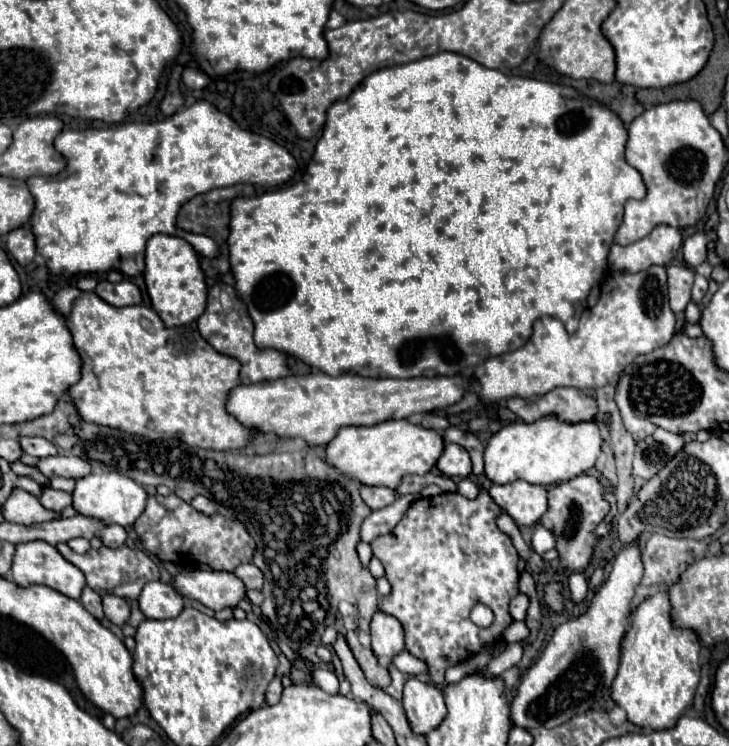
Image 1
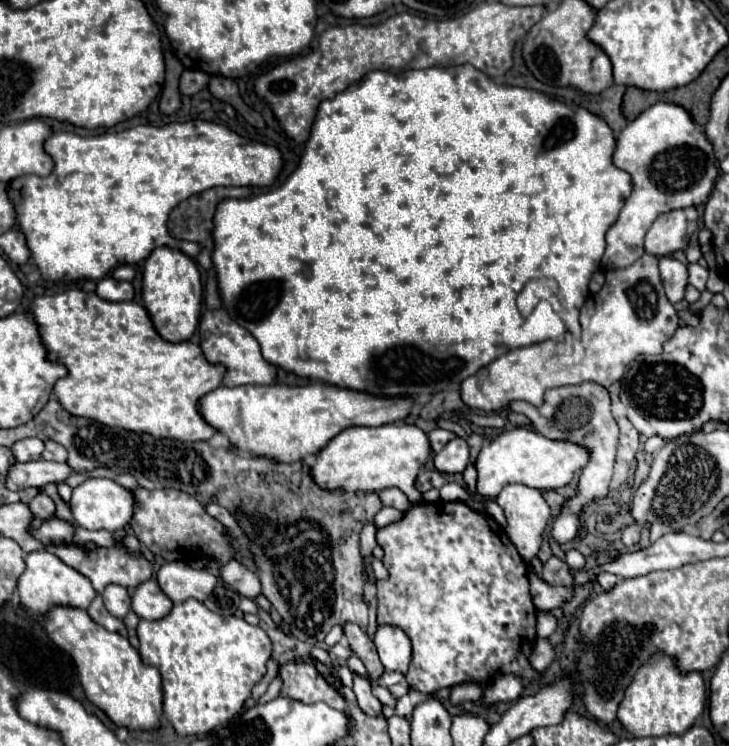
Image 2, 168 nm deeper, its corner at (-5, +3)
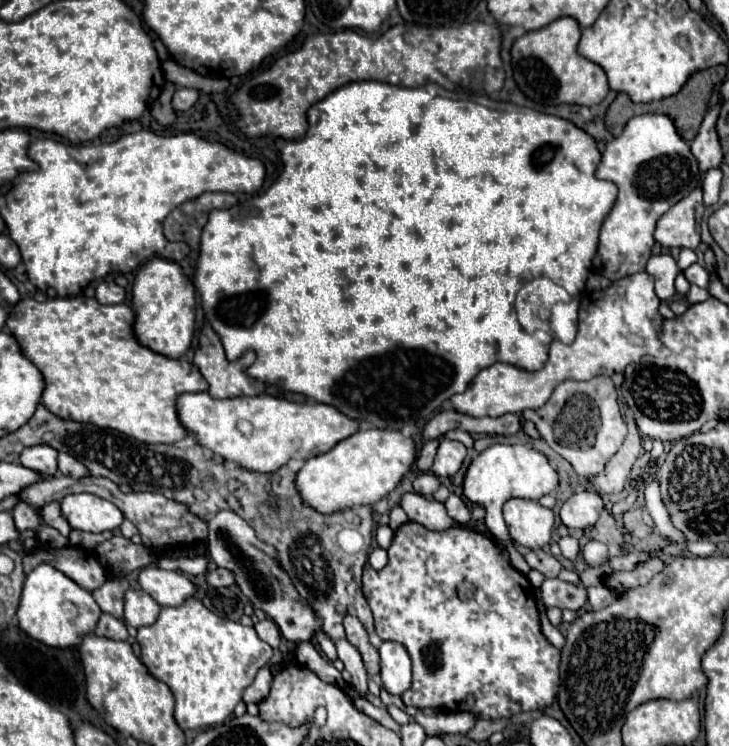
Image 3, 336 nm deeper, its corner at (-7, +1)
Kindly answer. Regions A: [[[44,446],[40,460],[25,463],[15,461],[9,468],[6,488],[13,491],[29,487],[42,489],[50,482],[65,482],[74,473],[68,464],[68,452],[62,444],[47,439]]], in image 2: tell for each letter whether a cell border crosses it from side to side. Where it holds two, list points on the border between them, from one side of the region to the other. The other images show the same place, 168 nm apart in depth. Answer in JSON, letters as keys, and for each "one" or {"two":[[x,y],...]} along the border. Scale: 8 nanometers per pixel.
{"A":{"two":[[42,456],[44,459],[67,461]]}}

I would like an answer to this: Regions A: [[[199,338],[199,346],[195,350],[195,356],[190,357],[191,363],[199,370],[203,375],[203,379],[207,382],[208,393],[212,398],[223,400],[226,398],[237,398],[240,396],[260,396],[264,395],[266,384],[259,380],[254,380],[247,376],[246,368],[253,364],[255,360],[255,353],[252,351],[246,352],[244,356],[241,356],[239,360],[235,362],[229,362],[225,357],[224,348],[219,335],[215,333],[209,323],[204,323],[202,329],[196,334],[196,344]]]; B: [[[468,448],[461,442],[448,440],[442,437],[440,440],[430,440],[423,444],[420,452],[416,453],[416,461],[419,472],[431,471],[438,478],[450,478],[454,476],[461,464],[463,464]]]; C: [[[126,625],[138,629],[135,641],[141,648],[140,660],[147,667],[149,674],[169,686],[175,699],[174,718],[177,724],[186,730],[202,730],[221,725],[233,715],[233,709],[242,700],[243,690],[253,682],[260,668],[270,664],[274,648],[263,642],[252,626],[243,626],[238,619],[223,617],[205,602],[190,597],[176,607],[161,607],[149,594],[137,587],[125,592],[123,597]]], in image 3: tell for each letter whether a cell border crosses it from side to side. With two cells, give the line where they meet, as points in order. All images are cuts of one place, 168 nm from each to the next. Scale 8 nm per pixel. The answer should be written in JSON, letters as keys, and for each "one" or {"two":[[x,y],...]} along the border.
{"A":"one","B":{"two":[[438,441],[430,467],[431,470]]},"C":{"two":[[162,607],[158,611],[154,622],[137,628]]}}

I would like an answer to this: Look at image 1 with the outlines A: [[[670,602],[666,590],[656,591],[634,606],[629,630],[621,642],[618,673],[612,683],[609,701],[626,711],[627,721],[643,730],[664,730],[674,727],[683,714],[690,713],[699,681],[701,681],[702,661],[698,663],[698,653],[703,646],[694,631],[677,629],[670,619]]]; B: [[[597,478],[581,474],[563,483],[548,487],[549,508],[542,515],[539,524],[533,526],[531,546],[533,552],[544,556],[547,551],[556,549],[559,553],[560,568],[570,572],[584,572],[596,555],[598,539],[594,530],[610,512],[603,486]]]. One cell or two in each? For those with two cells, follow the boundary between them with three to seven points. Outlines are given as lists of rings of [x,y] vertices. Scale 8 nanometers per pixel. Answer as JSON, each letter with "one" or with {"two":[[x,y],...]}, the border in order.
{"A":"one","B":{"two":[[539,524],[554,533],[556,538],[555,548]]}}

